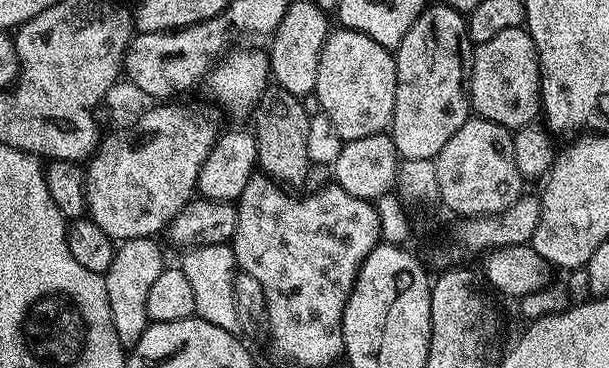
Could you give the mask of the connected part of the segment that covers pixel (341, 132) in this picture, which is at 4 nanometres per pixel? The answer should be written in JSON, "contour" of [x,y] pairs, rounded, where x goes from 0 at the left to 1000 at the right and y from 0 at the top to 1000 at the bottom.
{"contour":[[[553,79],[530,122],[524,160],[524,209],[517,220],[517,272],[540,321],[555,380],[624,367],[640,353],[649,296],[652,163],[637,128],[609,111],[588,84]]]}

